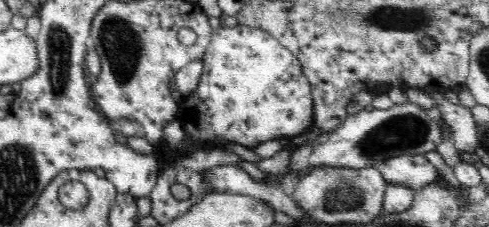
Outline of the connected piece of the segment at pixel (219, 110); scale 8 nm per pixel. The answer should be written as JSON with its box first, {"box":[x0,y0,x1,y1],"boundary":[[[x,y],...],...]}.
{"box":[177,24,315,149],"boundary":[[[238,24],[235,27],[213,27],[211,41],[202,55],[203,73],[197,89],[179,101],[177,121],[180,121],[187,138],[203,149],[214,149],[223,142],[233,142],[247,149],[269,139],[303,134],[315,125],[312,91],[299,63],[280,41],[262,29]]]}

